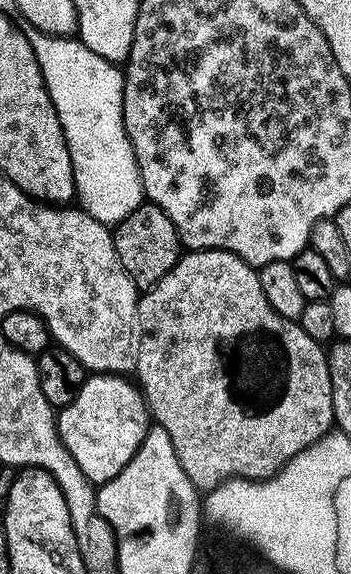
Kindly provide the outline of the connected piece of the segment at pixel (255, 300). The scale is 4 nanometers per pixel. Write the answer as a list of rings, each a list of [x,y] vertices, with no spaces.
[[[187,251],[178,265],[169,272],[154,288],[145,289],[138,302],[138,321],[142,331],[140,358],[136,373],[137,383],[146,397],[146,406],[150,409],[153,423],[159,428],[168,430],[172,446],[176,446],[176,458],[184,466],[184,474],[192,478],[199,493],[215,492],[229,480],[270,480],[282,469],[287,468],[304,450],[335,431],[334,399],[332,398],[332,374],[330,357],[327,349],[321,348],[301,327],[301,323],[280,318],[276,310],[264,298],[264,289],[260,286],[257,271],[245,264],[239,256],[231,252],[191,252]]]

